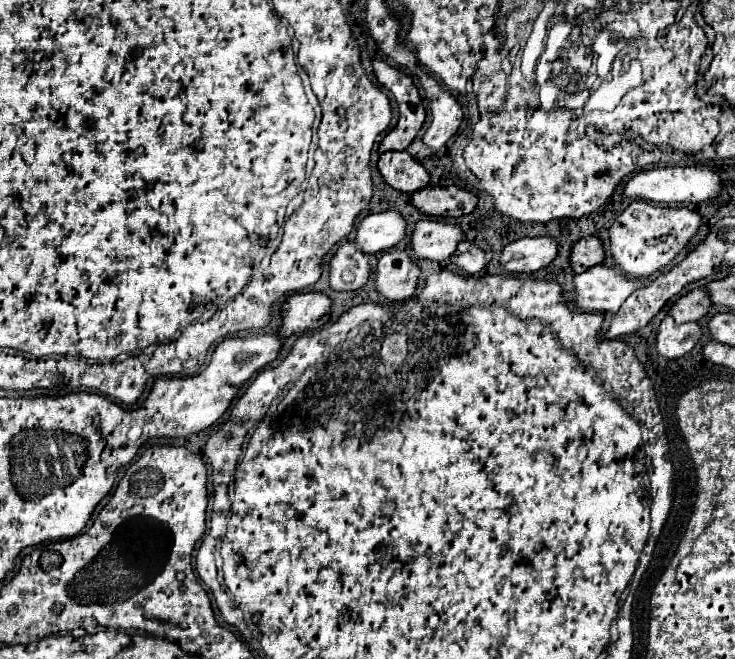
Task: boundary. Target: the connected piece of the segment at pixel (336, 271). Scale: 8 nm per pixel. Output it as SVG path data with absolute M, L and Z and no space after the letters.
M347 242L331 258L329 282L333 290L359 290L369 282L369 256L355 244Z

